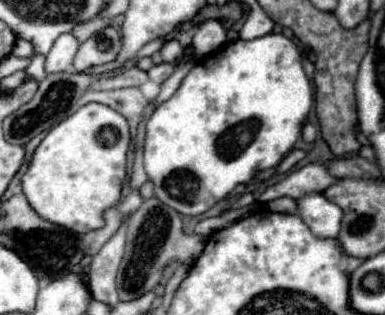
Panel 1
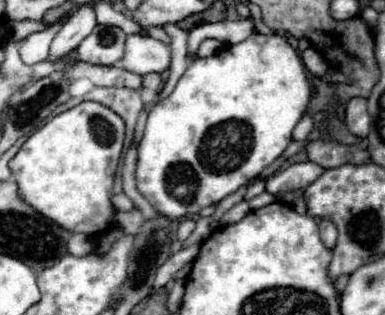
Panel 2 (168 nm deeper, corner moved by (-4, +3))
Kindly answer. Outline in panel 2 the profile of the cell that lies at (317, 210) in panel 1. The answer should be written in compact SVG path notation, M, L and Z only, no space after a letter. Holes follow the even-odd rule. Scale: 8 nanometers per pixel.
M322 219L322 221L320 221L320 239L322 239L322 243L324 243L328 249L334 249L336 237L338 237L336 225L330 223L330 221L326 221L326 219Z

